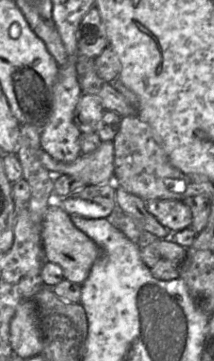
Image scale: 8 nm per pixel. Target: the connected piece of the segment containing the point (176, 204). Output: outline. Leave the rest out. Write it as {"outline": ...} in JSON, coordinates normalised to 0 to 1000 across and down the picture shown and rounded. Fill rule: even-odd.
{"outline":[[[706,551],[678,557],[678,573],[799,645],[883,632],[897,623],[897,587],[855,557]]]}

